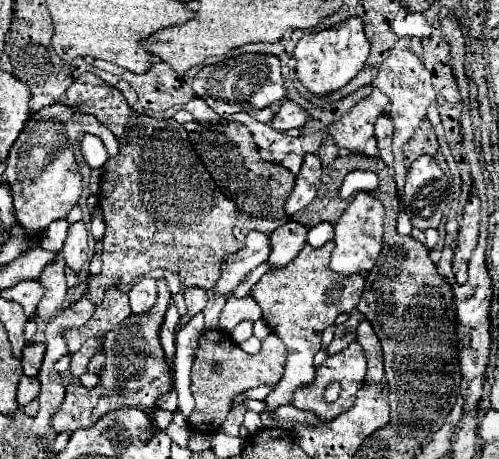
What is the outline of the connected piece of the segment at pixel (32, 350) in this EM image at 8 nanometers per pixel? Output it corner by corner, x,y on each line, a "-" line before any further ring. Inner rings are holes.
25,344
23,356
21,356
21,366
25,376
35,376
39,372
43,354
45,354
45,344

